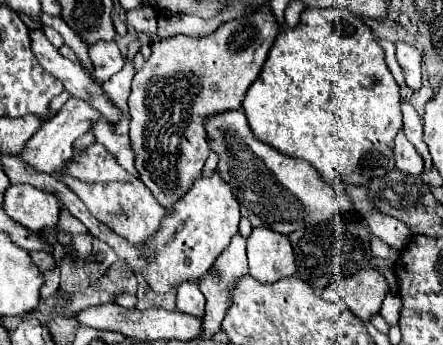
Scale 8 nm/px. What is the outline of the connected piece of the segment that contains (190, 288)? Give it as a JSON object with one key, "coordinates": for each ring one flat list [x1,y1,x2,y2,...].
{"coordinates":[[186,282,178,288,178,298,176,298,176,306,180,312,184,314,192,314,202,318,204,316,204,296,198,288,196,282]]}

